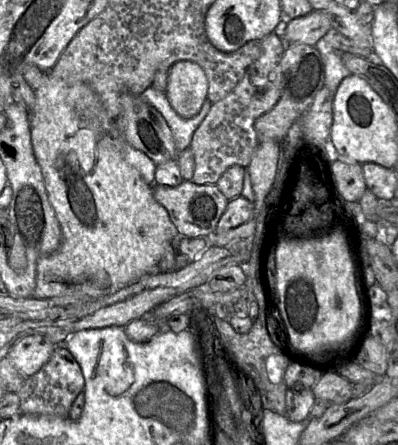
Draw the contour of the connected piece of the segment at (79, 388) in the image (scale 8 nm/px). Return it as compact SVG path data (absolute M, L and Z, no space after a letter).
M56 345L47 363L37 373L25 378L16 393L20 400L20 412L27 415L67 418L74 400L83 391L84 386L84 375L76 359L63 345Z

